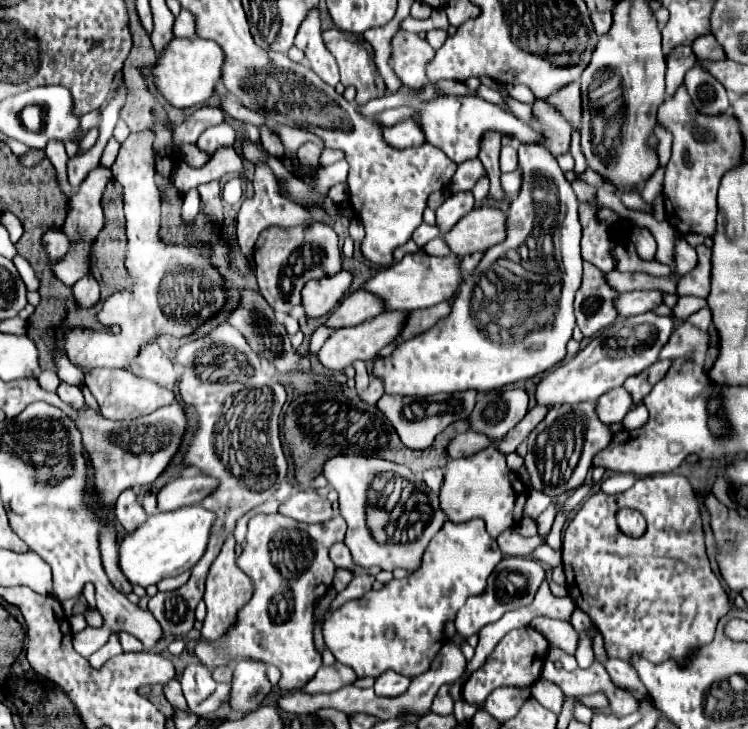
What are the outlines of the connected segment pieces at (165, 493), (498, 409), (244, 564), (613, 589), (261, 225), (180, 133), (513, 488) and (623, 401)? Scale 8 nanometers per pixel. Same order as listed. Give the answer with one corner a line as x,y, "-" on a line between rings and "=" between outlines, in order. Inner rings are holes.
181,476
163,486
157,496
157,508
161,512
169,512
183,506
193,506
199,504
205,496
211,496
213,490
217,490
217,480
213,480
213,476
=
499,388
481,392
471,420
471,430
499,440
527,414
529,396
523,388
=
257,514
249,520
249,532
243,546
243,554
237,560
237,566
251,578
253,582
253,598
239,610
237,624
217,642
199,640
195,654
207,668
225,666
239,658
253,658
265,664
273,664
281,670
281,690
295,692
301,690
321,668
321,654
315,650
313,640
313,606
315,602
329,592
333,586
335,564
329,560
329,548
335,542
345,538
345,520
341,516
325,522
325,524
303,524
293,518
275,514
=
679,474
645,476
637,478
635,486
621,494
605,494
599,490
589,496
563,534
563,568
569,598
589,614
605,638
607,654
625,662
641,656
653,664
675,660
683,668
697,648
713,640
719,618
731,610
731,600
713,574
705,554
699,498
689,480
-
621,508
641,510
647,520
647,532
643,536
631,538
619,530
615,514
=
257,162
255,164
255,172
253,172
253,178
251,178
251,184
255,188
255,196
251,200
243,200
241,204
241,210
239,210
239,216
237,216
237,242
243,250
243,254
247,258
253,258
253,246
255,246
255,240
257,236
269,228
269,226
281,226
281,228
291,228
291,226
297,226
297,224
311,224
315,222
315,218
311,216
309,210
301,208
299,204
287,200
285,196
279,194
279,188
277,188
277,182
275,182
275,176
271,172
271,168
263,162
=
209,106
199,108
179,128
173,128
173,142
177,146
193,144
193,142
197,142
199,134
205,128
221,124
221,122
223,122
223,112
219,108
209,108
=
489,446
469,458
451,460
445,468
445,482
441,486
441,508
451,522
467,522
483,518
487,532
497,538
503,530
515,528
523,518
527,488
515,472
505,466
505,454
=
615,388
611,392
605,392
605,396
597,400
597,414
601,422
615,424
623,420
623,416
629,412
631,406
633,398
629,398
629,392
625,392
625,388

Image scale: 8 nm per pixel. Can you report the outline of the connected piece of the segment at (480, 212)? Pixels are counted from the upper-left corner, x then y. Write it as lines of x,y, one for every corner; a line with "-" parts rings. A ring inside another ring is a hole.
489,206
475,208
453,226
453,232
447,232
443,238
457,256
485,252
493,244
505,240
505,212

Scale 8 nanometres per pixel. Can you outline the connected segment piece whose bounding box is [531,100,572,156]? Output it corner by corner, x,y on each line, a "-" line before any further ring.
535,100
531,108
533,108
533,118
541,126
545,144
549,146
553,155
559,156
567,152
570,148
572,126
559,114
559,110
545,100

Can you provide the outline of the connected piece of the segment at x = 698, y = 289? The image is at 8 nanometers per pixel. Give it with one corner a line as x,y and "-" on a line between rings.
701,244
701,246
697,246
697,254
699,254
697,268
679,280
679,296
685,296
685,294
693,294
693,296
701,296
701,298
709,296
709,288
711,288
711,248

